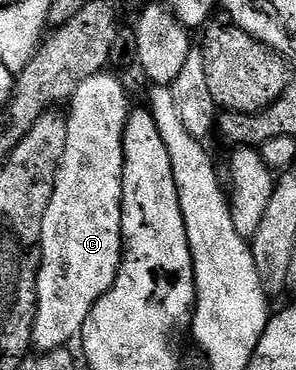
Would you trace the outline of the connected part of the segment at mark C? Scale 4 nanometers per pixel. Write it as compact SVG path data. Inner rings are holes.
M99 74L80 82L76 94L68 101L70 112L66 116L68 126L68 146L64 146L64 158L58 164L56 182L52 190L52 202L48 202L48 210L44 214L44 226L42 227L42 263L38 266L38 305L34 315L34 335L32 344L39 353L51 352L57 348L65 348L71 342L70 339L81 333L88 314L96 306L98 299L114 284L118 268L122 265L122 175L124 174L124 126L132 111L132 103L126 97L126 88L114 76Z

